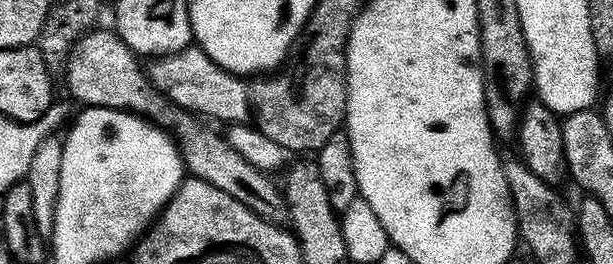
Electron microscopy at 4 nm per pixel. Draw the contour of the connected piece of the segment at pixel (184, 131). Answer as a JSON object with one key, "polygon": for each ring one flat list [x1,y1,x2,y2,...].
{"polygon":[[103,26,96,27,86,32,71,51,71,58,67,62,65,75,67,86,71,90,71,96,80,100,80,105,89,108,112,108,118,112,134,112,136,116,142,116,164,129,173,131,173,139,183,157,184,169,194,179,209,182,209,186,217,186,217,190,225,190,237,202,249,206,261,218,265,218,271,224,282,225,287,220,287,202,272,177,259,168,255,168,222,135,219,136,211,128,202,128,190,112,184,112,172,104,167,97,151,84,150,75,141,65,140,57,132,52,118,32,108,30]]}

